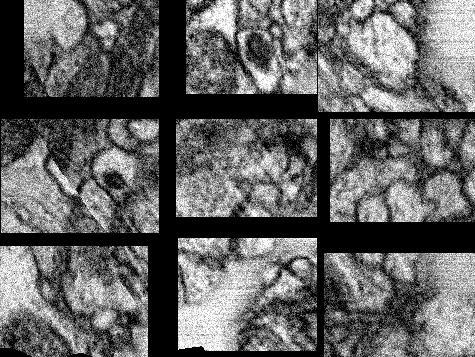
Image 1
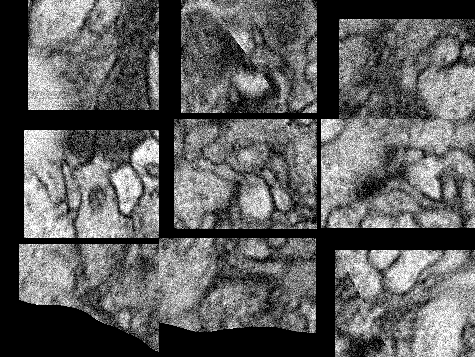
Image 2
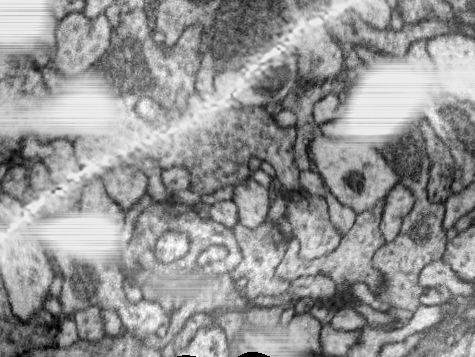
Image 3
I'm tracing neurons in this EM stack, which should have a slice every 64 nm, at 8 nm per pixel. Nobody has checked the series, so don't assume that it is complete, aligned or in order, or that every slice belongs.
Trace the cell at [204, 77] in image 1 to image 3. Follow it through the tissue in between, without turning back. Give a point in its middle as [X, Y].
[320, 60]

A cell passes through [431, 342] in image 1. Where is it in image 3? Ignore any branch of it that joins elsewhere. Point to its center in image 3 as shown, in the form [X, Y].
[24, 266]

